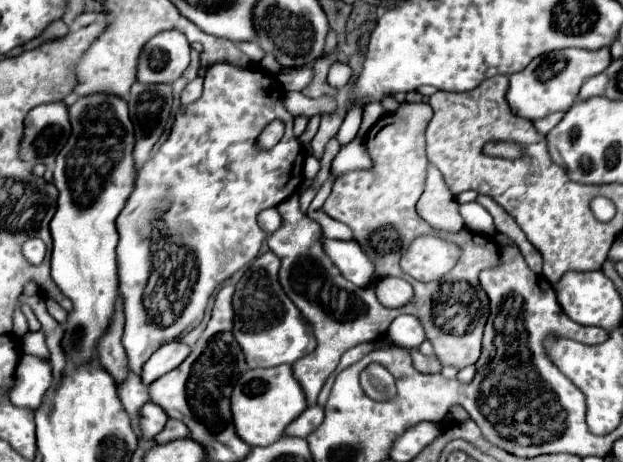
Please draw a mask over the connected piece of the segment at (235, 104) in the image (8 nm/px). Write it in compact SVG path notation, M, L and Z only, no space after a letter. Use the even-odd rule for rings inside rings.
M226 61L212 65L204 79L202 97L196 103L182 107L176 113L168 139L160 145L158 153L140 167L136 189L132 191L132 195L126 201L126 207L116 219L116 229L120 235L118 249L116 249L118 261L120 261L120 293L124 297L124 317L126 317L122 345L128 353L130 369L136 375L142 375L144 363L158 347L180 339L186 331L194 329L202 321L204 309L214 289L258 255L262 241L266 239L266 233L258 227L258 221L256 221L258 213L286 201L292 193L296 193L296 189L304 181L302 167L306 159L306 149L302 147L300 139L292 131L294 117L282 105L284 91L276 91L278 85L274 75L270 75L270 89L268 89L268 75L270 73L252 69L250 65L240 67ZM274 119L280 119L286 123L286 133L276 147L262 151L256 147L256 137ZM152 233L178 233L178 247L190 249L194 253L194 261L198 269L198 279L192 287L190 303L184 307L180 317L166 329L146 323L146 311L142 305L142 295L144 295L148 277L152 273L152 249L150 249Z

